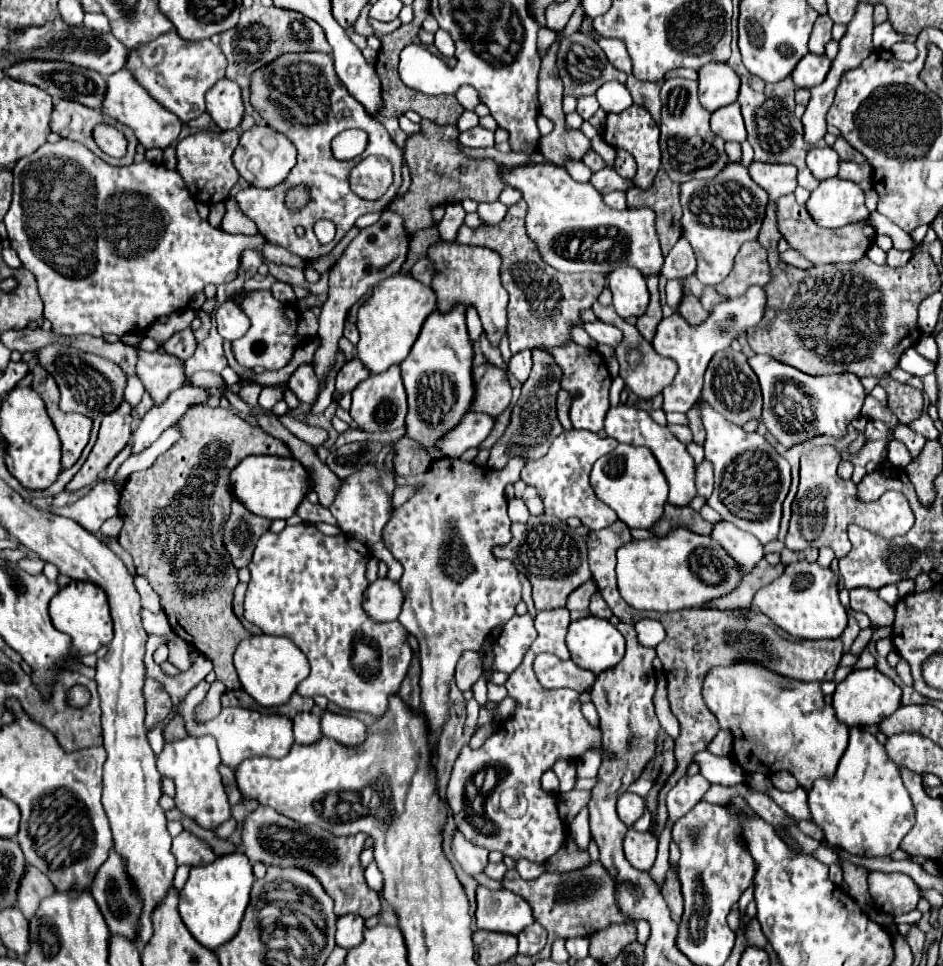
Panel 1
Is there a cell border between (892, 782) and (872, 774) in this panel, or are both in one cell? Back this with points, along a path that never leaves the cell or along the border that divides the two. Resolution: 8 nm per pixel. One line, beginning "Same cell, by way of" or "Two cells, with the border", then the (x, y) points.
Same cell, by way of (879, 785)

